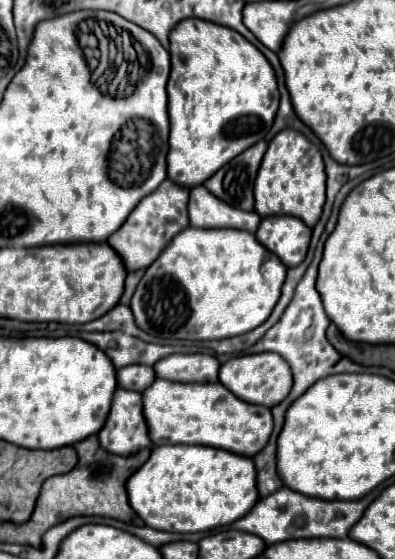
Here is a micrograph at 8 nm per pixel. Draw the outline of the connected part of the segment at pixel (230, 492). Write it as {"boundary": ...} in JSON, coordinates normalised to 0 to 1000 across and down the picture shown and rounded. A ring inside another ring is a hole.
{"boundary":[[[410,796],[390,800],[375,825],[319,860],[334,911],[390,946],[496,953],[577,939],[653,896],[643,878],[643,825],[567,803],[522,796]]]}

